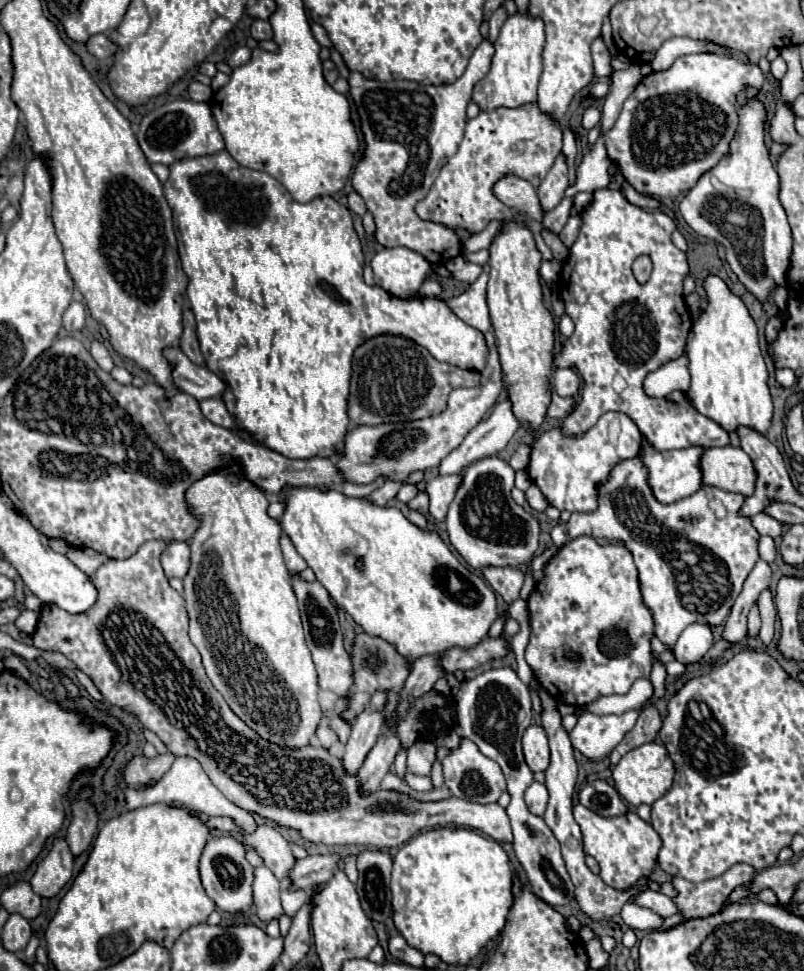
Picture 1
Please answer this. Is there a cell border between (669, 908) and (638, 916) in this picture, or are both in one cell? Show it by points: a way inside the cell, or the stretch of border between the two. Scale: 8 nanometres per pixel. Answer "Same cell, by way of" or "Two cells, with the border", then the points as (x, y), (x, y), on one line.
Two cells, with the border (633, 900), (637, 905), (646, 907), (647, 909), (651, 909), (653, 913), (659, 914), (659, 917), (663, 918)

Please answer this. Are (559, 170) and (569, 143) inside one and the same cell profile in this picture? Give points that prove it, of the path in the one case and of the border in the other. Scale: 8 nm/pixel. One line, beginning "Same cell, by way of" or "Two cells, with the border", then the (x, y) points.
Two cells, with the border (561, 152), (565, 155), (567, 165), (569, 167), (569, 185)

